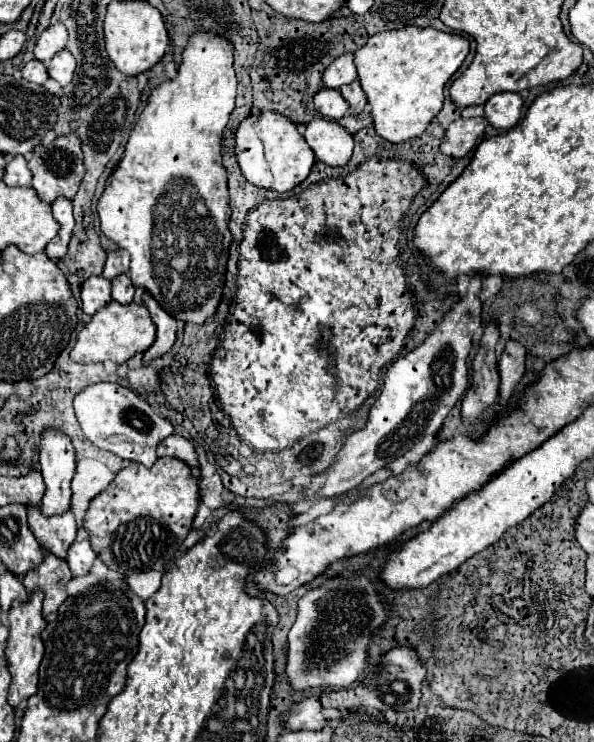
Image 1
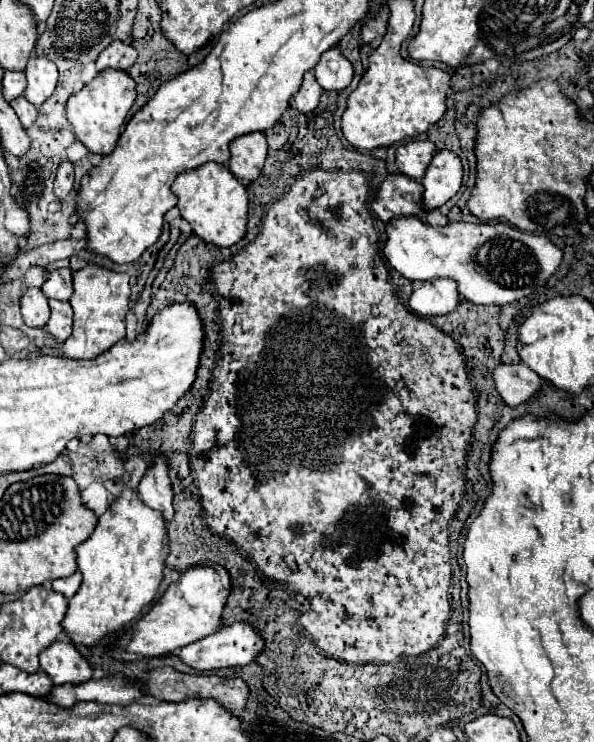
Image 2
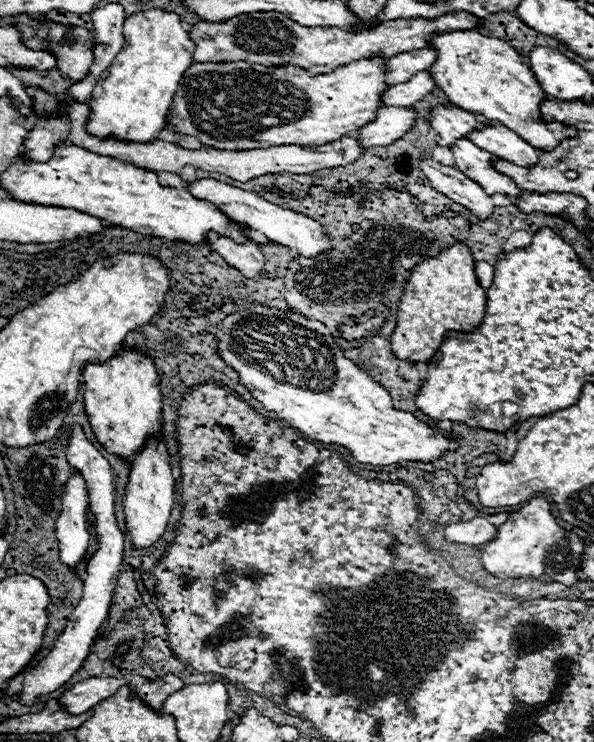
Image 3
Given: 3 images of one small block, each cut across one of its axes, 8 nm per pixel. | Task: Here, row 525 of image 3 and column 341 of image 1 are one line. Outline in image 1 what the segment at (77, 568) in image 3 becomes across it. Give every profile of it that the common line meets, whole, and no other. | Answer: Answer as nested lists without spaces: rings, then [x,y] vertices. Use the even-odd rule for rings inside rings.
[[[342,54],[338,60],[334,60],[326,68],[322,80],[326,88],[340,88],[344,84],[358,80],[358,70],[354,66],[354,54]]]

